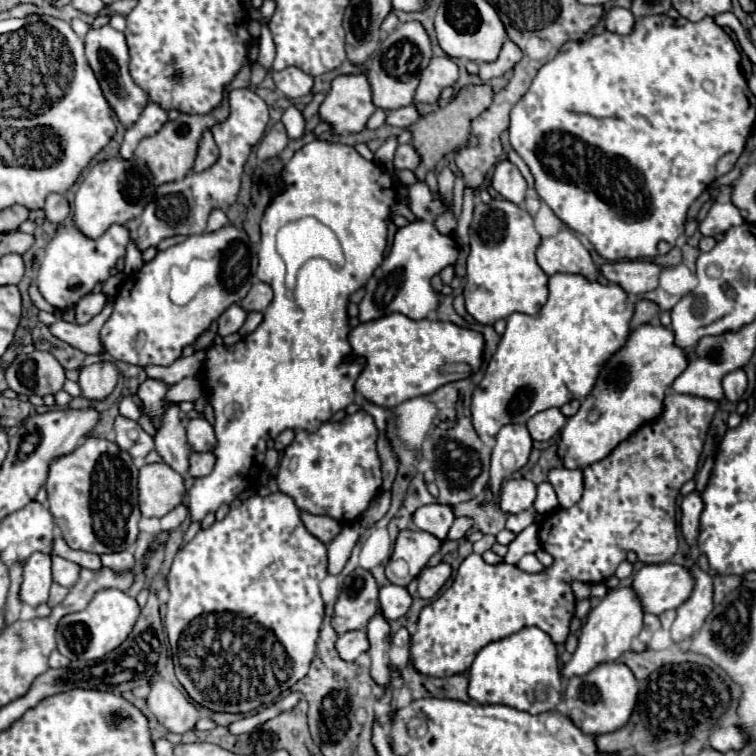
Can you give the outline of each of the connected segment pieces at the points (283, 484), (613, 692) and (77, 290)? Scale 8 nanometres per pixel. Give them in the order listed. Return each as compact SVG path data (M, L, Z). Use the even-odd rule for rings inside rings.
M365 411L347 415L339 423L323 423L317 431L297 431L279 463L279 491L293 497L301 511L331 515L339 523L353 523L375 499L381 487L381 467L375 451L377 427Z
M599 663L585 677L569 679L567 689L563 691L563 703L567 707L565 715L585 735L601 735L603 731L615 731L615 727L623 727L623 723L627 723L631 707L635 707L635 695L637 681L629 667L623 667L623 663Z
M59 225L51 241L45 245L43 261L37 273L39 293L53 307L65 309L75 305L81 297L89 295L99 283L111 275L111 267L125 257L125 247L131 241L131 233L125 225L111 225L101 237L89 239L75 225Z

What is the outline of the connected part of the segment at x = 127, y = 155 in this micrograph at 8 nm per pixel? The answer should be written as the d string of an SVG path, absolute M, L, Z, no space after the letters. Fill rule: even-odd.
M149 103L141 117L125 131L125 137L123 137L123 143L121 143L121 153L119 157L123 159L133 159L133 151L137 147L137 143L143 139L143 137L151 137L155 135L163 123L167 121L167 111L163 111L159 105L155 103Z

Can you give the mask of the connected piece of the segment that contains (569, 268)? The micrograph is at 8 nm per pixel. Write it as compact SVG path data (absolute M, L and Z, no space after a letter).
M561 229L553 237L543 237L537 247L537 263L547 273L581 273L587 279L597 279L597 267L581 243L581 239L571 229Z

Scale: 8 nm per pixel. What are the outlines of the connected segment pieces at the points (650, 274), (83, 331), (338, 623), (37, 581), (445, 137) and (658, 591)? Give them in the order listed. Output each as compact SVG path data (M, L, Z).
M615 261L601 265L607 281L621 285L627 293L643 295L659 285L661 267L651 261Z
M109 297L107 305L103 307L103 311L99 315L95 315L95 319L91 319L89 323L75 325L75 323L57 319L53 325L49 325L49 331L57 339L69 343L71 347L75 347L75 349L79 349L83 353L99 355L103 351L103 345L101 345L101 339L99 339L99 331L101 331L103 323L109 319L111 311L113 311L113 299Z
M361 567L351 571L343 581L339 599L335 601L331 627L339 635L353 629L367 629L369 619L379 611L377 593L379 587L371 571Z
M31 555L27 563L23 565L23 583L19 591L21 603L27 603L31 607L37 607L41 603L47 603L49 587L51 587L51 559L47 555Z
M483 83L483 85L465 85L463 89L459 89L453 97L453 101L445 107L439 107L437 111L423 115L417 119L417 123L413 123L409 129L413 131L413 143L415 149L423 155L423 163L415 169L415 175L419 181L423 181L423 177L437 167L437 163L451 151L457 151L461 147L467 145L469 141L469 131L471 131L471 121L485 111L491 105L493 99L493 89L491 85Z
M675 563L643 565L633 577L633 589L637 591L647 613L663 613L677 609L685 603L693 591L693 573Z

